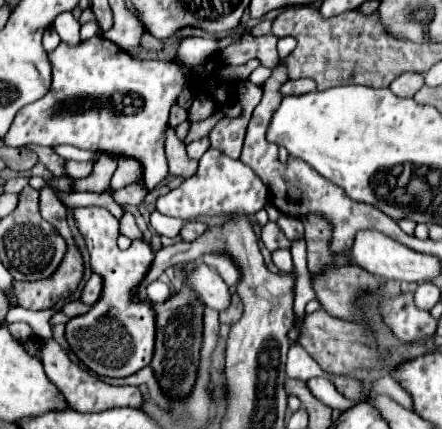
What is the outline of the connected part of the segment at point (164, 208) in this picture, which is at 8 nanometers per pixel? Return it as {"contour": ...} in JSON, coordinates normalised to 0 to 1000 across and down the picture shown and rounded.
{"contour":[[[471,347],[448,380],[448,399],[425,413],[407,436],[357,459],[353,492],[380,506],[403,506],[412,515],[434,515],[443,506],[489,506],[489,501],[570,501],[606,473],[606,441],[588,427],[588,413],[543,375],[516,361]]]}

